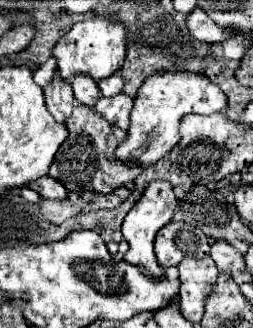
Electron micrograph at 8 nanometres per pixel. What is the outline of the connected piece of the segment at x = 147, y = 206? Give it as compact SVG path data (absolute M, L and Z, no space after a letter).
M152 180L146 184L142 196L136 200L136 204L132 206L132 210L126 214L124 218L124 224L122 224L122 234L124 234L124 240L130 244L130 250L128 254L124 256L124 260L128 264L134 264L134 266L144 266L148 268L154 276L162 278L162 266L158 264L156 256L154 256L154 236L156 232L166 226L174 212L178 208L178 198L174 196L174 190L172 190L172 184L168 180Z

